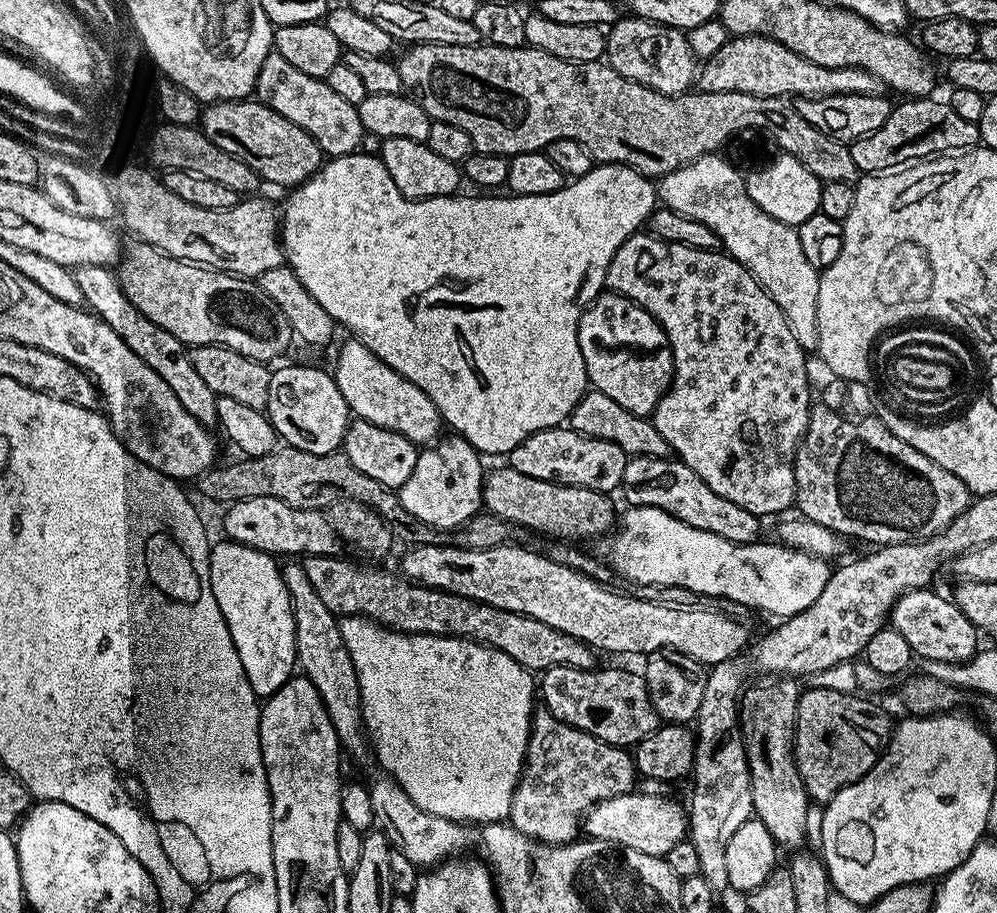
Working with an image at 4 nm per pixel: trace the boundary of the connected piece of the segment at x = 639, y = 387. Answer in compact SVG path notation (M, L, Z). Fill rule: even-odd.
M611 290L601 291L580 315L578 346L582 350L582 362L586 362L589 385L595 391L606 394L606 398L614 398L614 402L618 402L622 410L630 410L630 414L651 417L672 384L672 347L662 326L649 312L630 298Z

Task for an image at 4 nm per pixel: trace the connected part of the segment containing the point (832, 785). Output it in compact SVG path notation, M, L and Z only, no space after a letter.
M813 686L805 687L801 691L796 733L794 734L794 755L796 756L798 774L802 774L802 782L813 801L827 802L832 800L840 788L858 782L880 761L880 755L888 747L888 742L892 738L894 720L888 717L886 709L879 708L872 700L875 699L865 698L860 694L839 693L838 690Z

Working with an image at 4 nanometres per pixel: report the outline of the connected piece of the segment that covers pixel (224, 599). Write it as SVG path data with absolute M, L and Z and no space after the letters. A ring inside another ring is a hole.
M220 538L208 550L210 558L210 590L214 590L214 602L218 602L218 610L226 618L226 626L230 626L230 638L234 638L234 650L238 650L238 658L242 658L242 666L246 670L246 678L250 678L250 686L258 698L267 698L285 684L295 673L297 658L297 628L292 612L292 599L286 590L283 571L277 559L271 553L254 550L245 544L237 544L234 540Z

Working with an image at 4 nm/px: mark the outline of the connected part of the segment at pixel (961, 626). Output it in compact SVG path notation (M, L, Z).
M931 587L915 588L913 592L908 592L905 596L900 596L896 600L896 605L890 613L891 627L898 630L898 634L902 634L902 638L906 638L906 642L910 642L913 653L917 657L920 656L924 660L937 660L940 664L957 664L963 666L976 655L978 645L976 645L976 636L978 637L977 628L972 625L970 618L966 618L966 614L962 614L962 610L957 606L955 599L939 596L938 593L932 592Z

